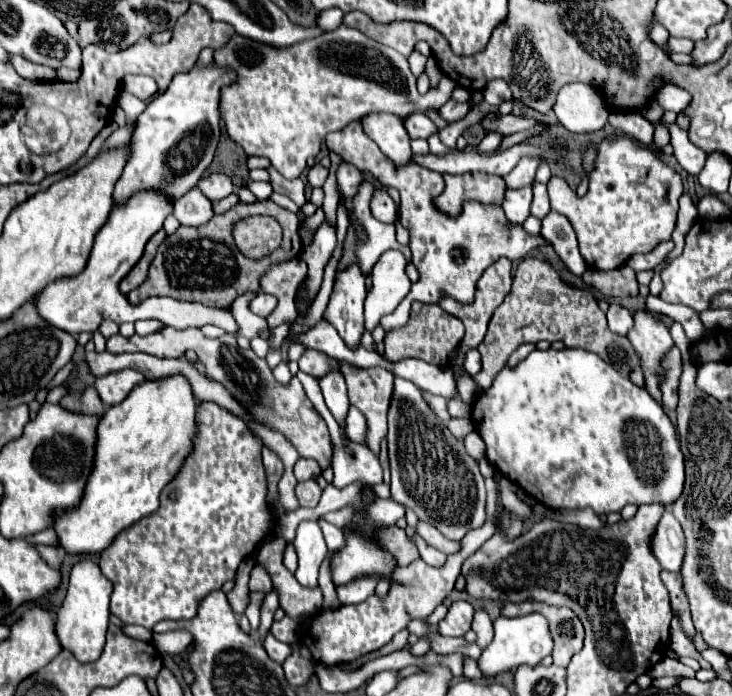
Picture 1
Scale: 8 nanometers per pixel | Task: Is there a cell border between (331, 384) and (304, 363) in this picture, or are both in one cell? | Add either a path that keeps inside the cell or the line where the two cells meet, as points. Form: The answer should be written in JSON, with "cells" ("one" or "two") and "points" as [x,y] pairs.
{"cells":"two","points":[[319,379],[322,376],[326,376],[328,372],[332,372],[332,370],[341,372]]}

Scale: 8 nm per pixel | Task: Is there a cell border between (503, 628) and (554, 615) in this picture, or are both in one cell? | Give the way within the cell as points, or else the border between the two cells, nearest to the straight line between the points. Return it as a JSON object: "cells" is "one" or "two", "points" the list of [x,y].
{"cells":"two","points":[[502,615],[516,617],[531,614],[532,612],[543,614],[550,623],[551,635],[554,639],[554,649],[551,654]]}

